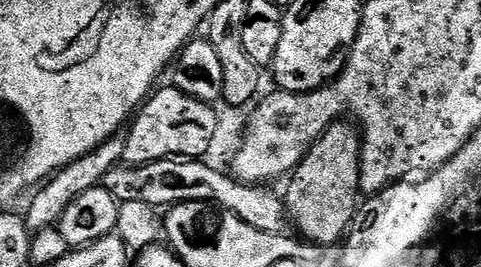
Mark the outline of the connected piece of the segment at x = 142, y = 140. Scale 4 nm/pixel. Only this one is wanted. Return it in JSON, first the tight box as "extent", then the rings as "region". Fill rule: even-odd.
{"extent":[123,86,216,166],"region":[[[165,86],[161,92],[153,91],[135,113],[124,136],[123,163],[135,166],[149,164],[167,156],[203,157],[203,152],[211,146],[216,136],[216,110],[213,105],[198,102],[171,86]]]}

